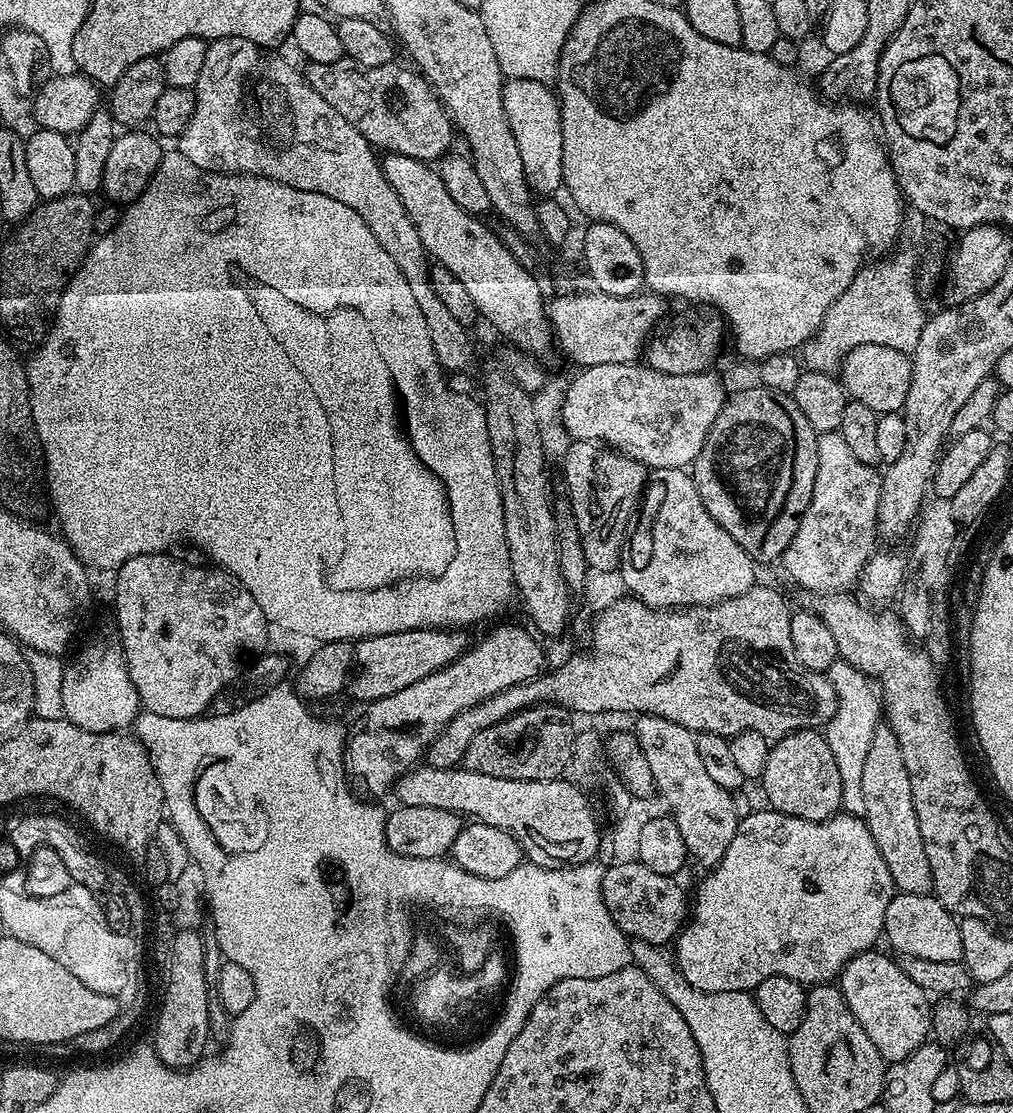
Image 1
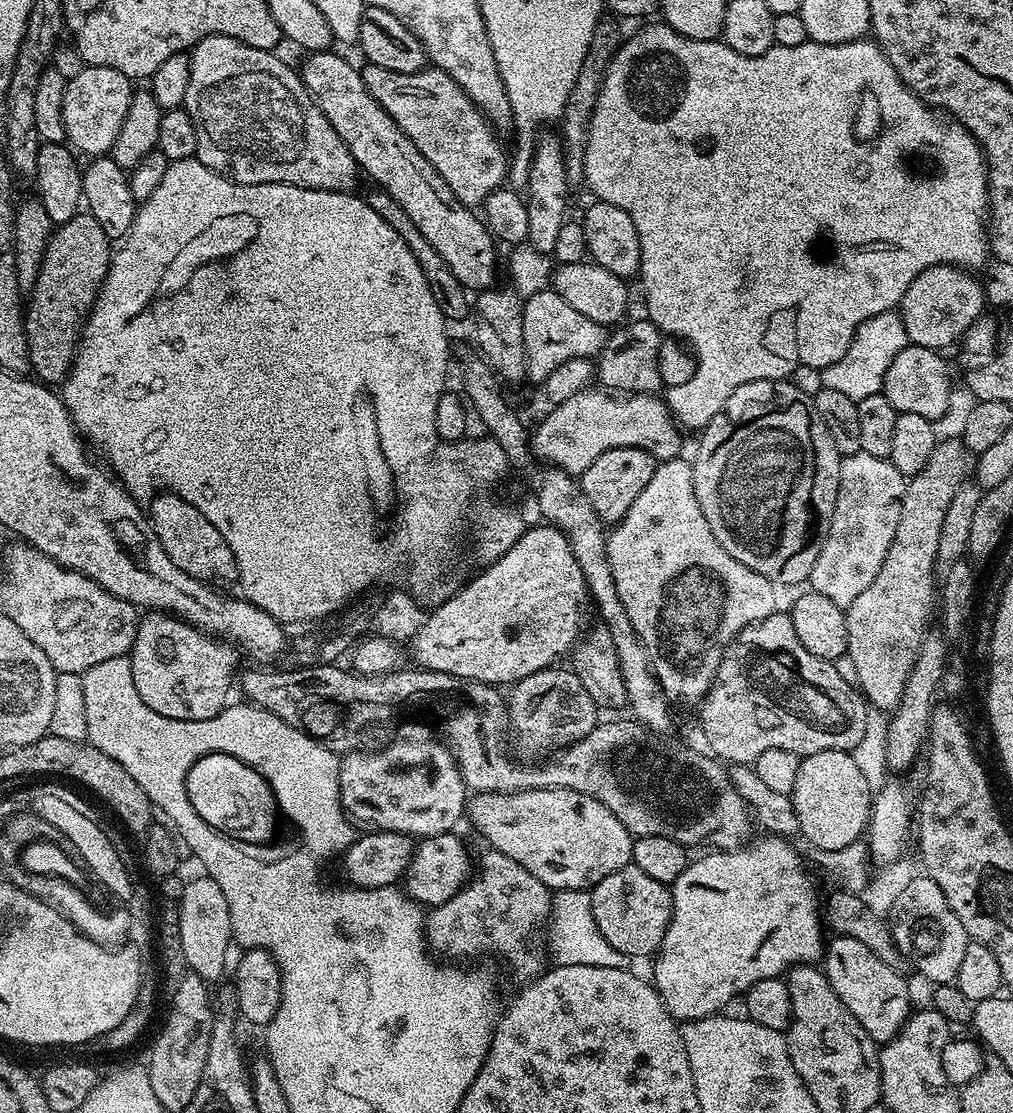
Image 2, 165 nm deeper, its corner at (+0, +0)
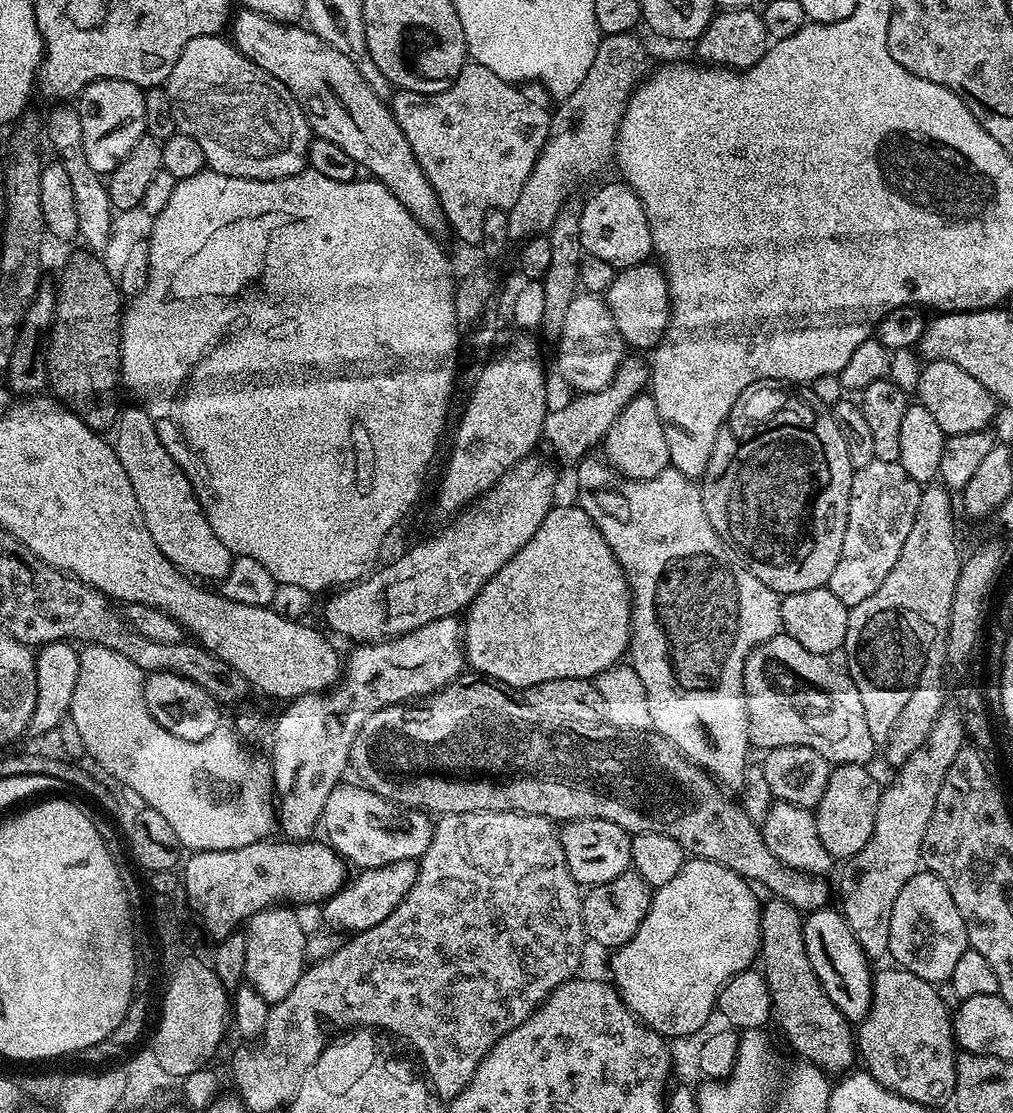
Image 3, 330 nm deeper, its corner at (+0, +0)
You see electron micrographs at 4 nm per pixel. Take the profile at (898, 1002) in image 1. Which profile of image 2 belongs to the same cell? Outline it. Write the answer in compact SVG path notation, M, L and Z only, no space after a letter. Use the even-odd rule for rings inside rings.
M833 935L827 941L822 967L830 986L834 986L834 994L846 1002L846 1010L850 1010L850 1014L862 1022L862 1030L870 1034L876 1045L888 1044L898 1035L914 1005L908 993L908 984L900 977L901 973L897 969L886 966L878 954L870 954L862 942L838 935Z

